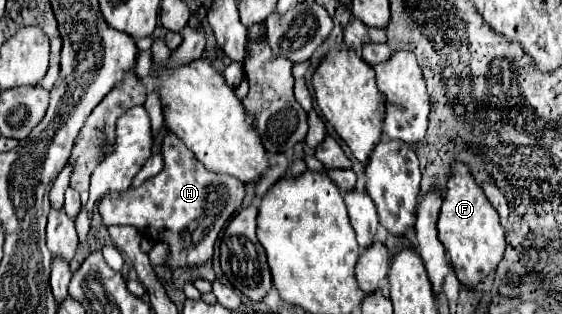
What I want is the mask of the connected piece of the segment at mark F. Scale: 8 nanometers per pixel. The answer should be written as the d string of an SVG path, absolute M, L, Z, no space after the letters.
M455 163L455 175L447 183L447 191L443 197L441 213L439 213L439 241L443 243L451 267L457 279L471 291L485 281L489 275L495 273L499 261L505 253L505 235L499 223L497 211L485 199L483 189L475 183L473 175L463 163Z

